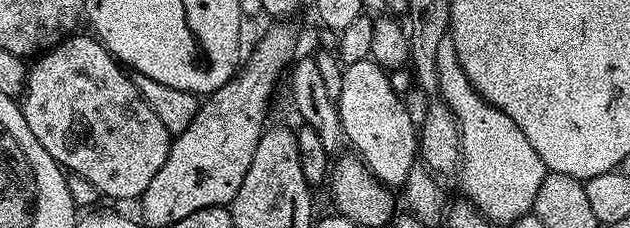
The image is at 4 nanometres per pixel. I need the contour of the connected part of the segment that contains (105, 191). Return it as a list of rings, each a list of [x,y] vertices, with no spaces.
[[[74,33],[53,49],[45,51],[29,66],[29,78],[25,82],[23,101],[20,103],[27,128],[31,128],[35,140],[43,144],[45,151],[57,161],[58,166],[70,175],[86,177],[106,199],[140,199],[147,184],[155,180],[155,172],[163,168],[163,160],[167,160],[171,135],[167,128],[163,128],[159,116],[147,108],[132,77],[109,53],[107,47],[97,41],[96,37],[81,33]]]

